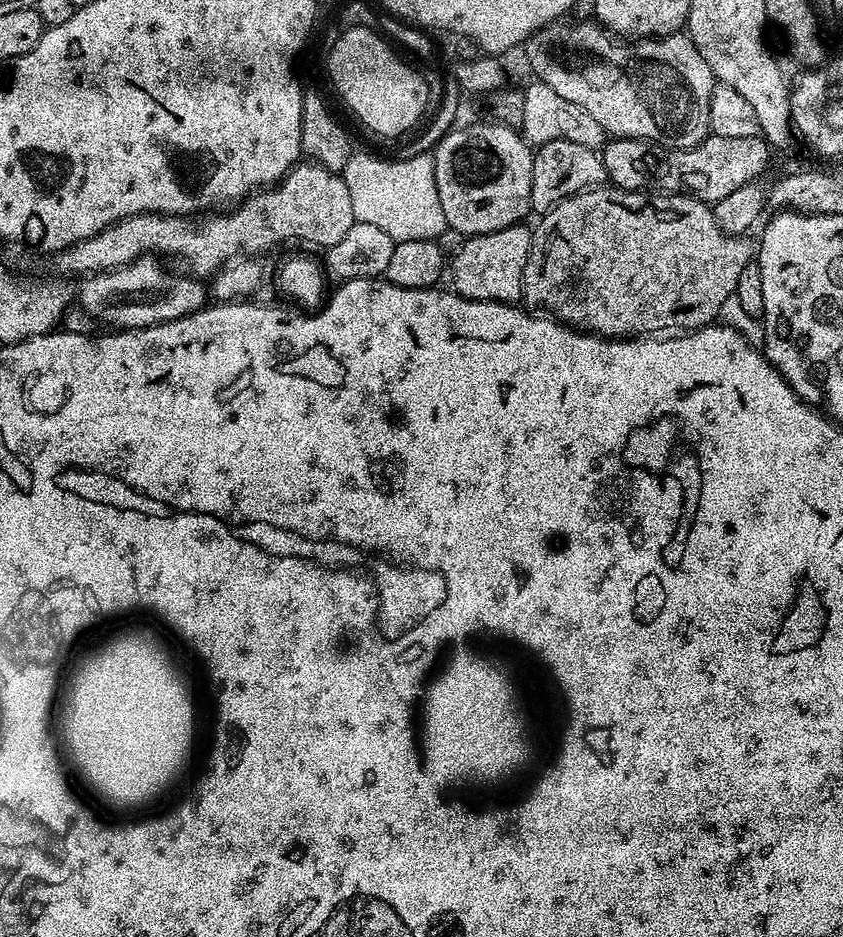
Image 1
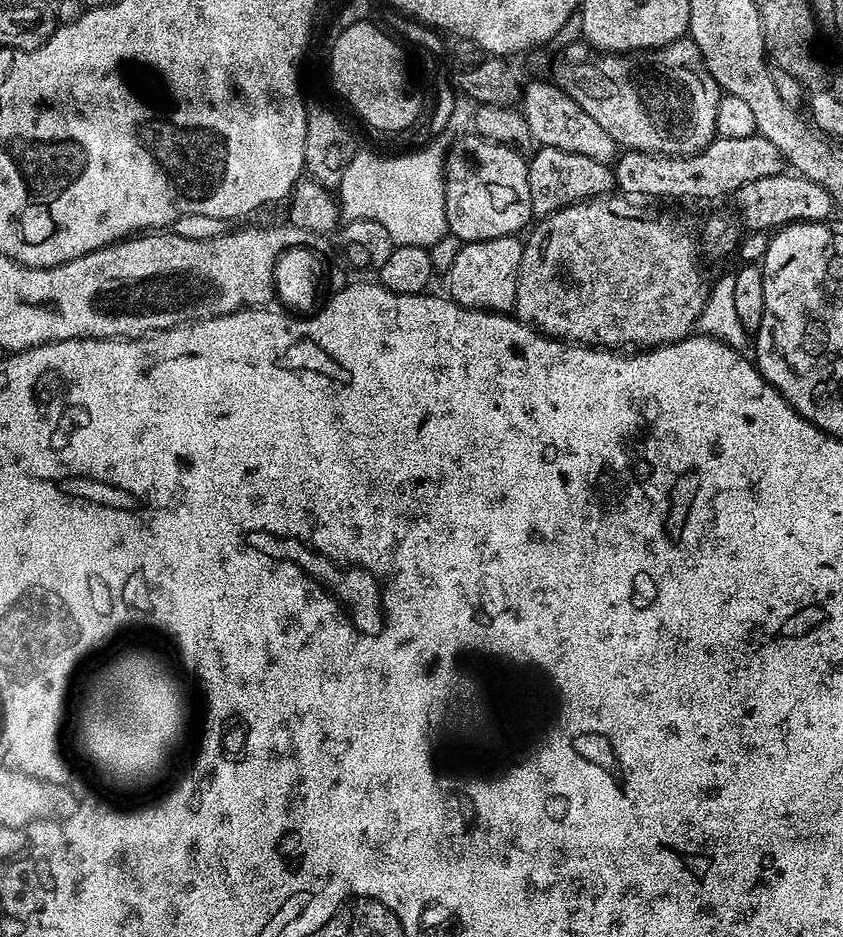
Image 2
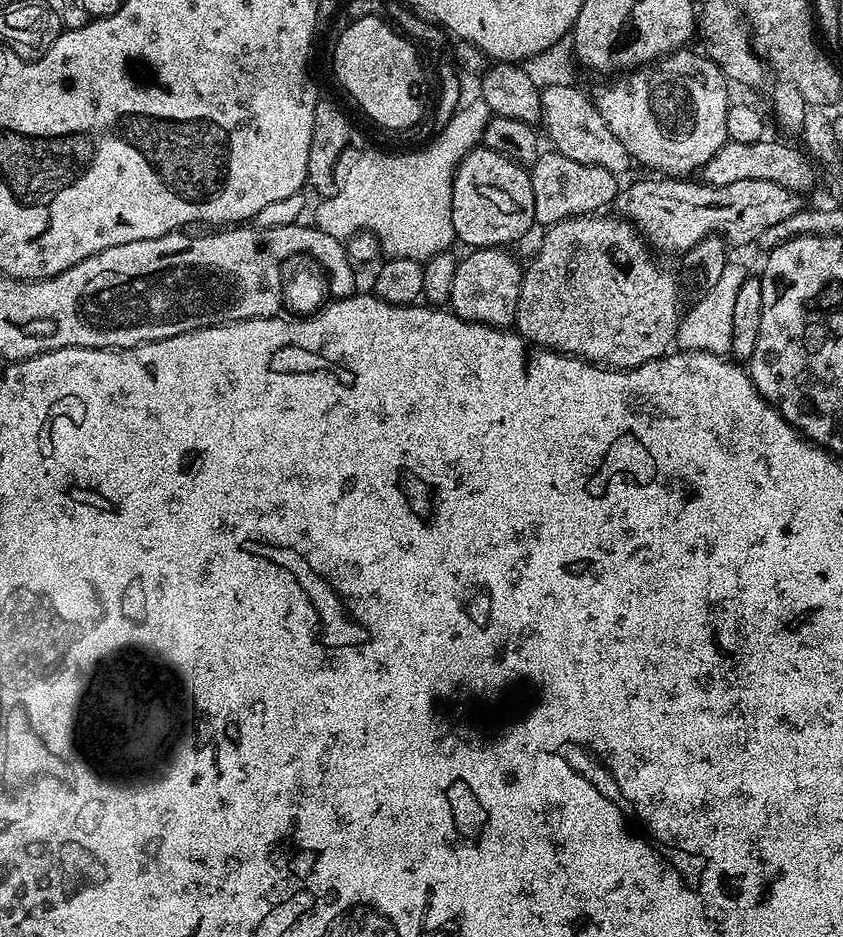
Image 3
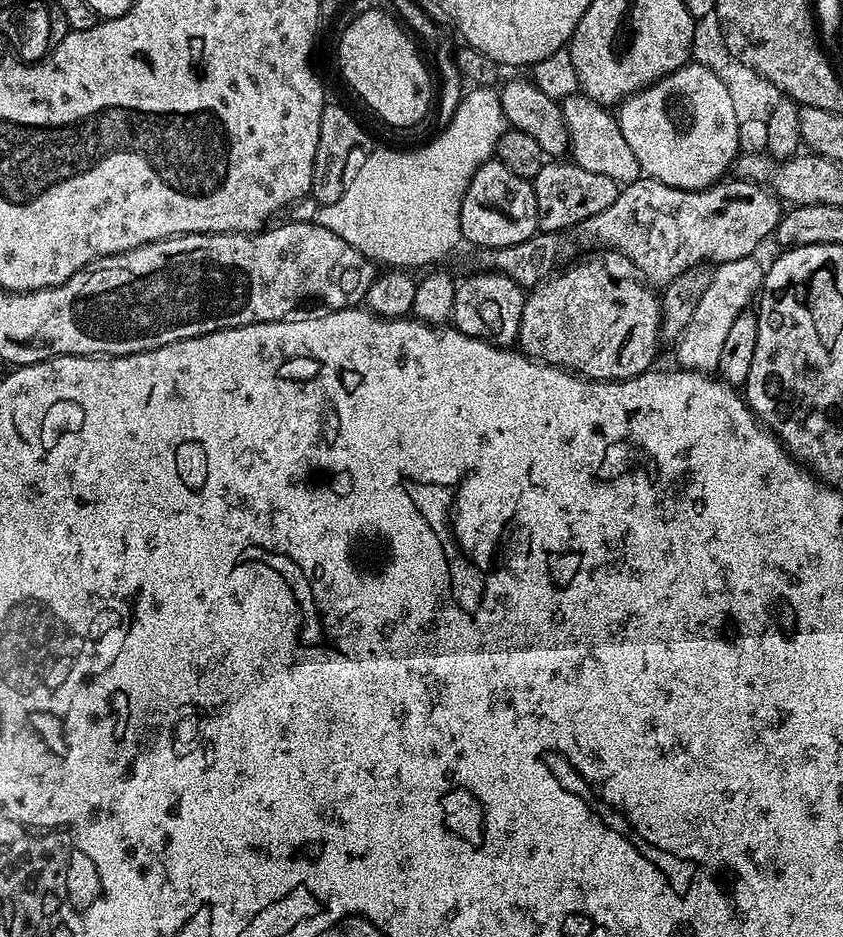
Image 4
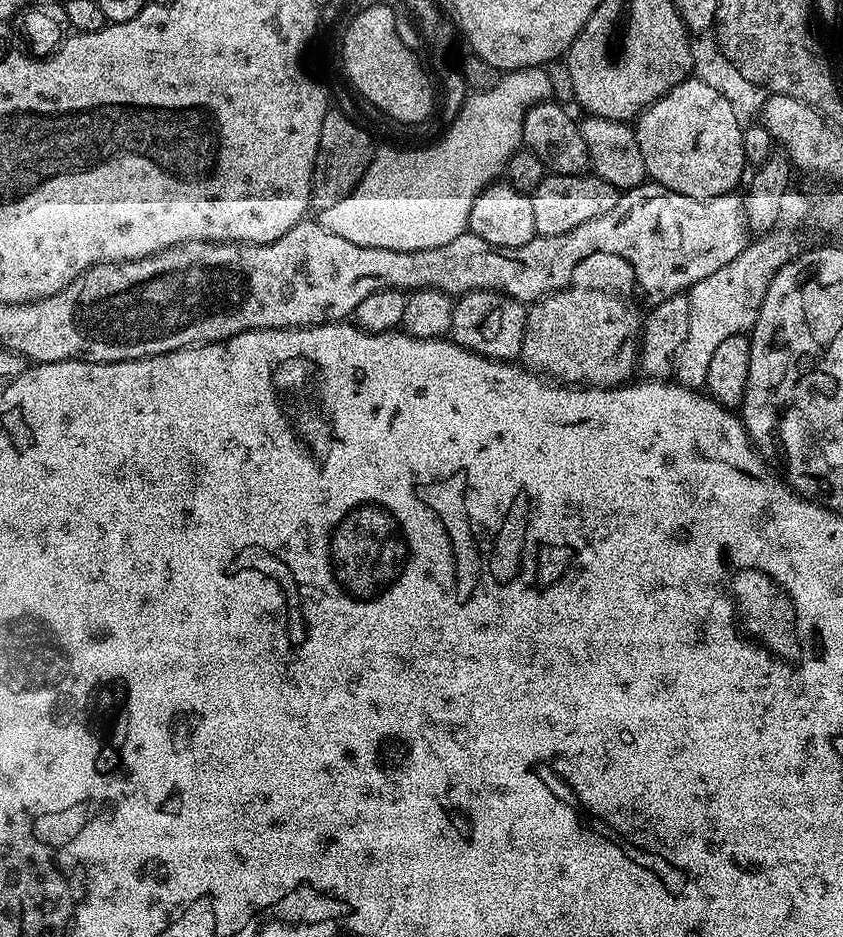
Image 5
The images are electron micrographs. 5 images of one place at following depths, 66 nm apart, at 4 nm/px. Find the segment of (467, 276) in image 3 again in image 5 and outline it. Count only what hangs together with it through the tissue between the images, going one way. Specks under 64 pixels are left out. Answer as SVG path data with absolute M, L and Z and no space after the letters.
M468 292L453 303L451 339L487 360L512 362L520 356L528 308L501 292Z

